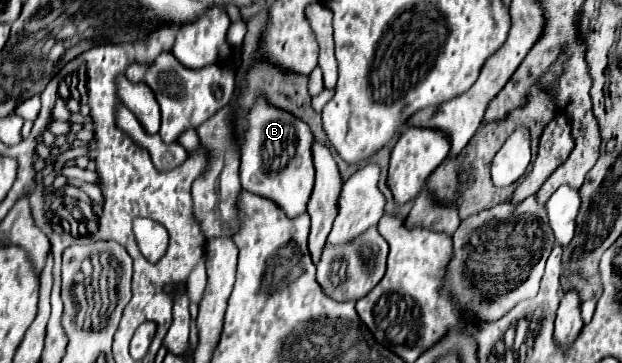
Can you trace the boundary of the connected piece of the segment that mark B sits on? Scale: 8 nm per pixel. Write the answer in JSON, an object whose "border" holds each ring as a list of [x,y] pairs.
{"border":[[[258,96],[250,108],[250,130],[240,146],[240,180],[242,188],[274,200],[290,218],[306,212],[314,186],[314,164],[310,146],[314,134],[310,126],[292,112],[276,108],[266,96]]]}

